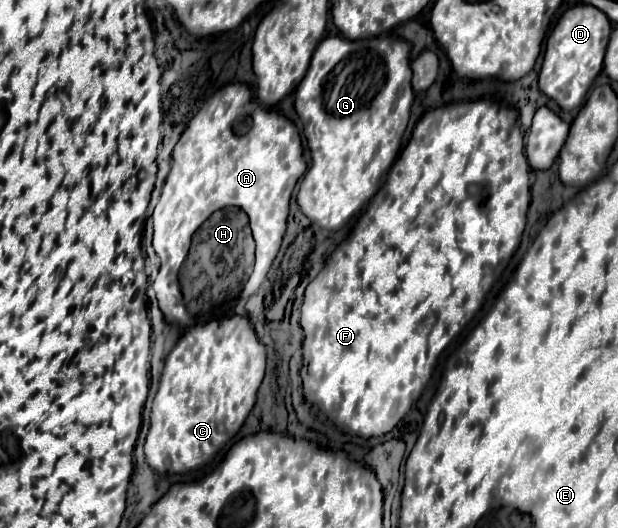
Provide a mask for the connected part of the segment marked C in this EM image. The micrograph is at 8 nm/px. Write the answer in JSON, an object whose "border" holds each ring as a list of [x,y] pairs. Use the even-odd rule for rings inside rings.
{"border":[[[230,315],[220,321],[190,329],[168,353],[158,393],[152,403],[152,427],[144,443],[148,465],[158,473],[186,473],[208,463],[222,445],[232,439],[248,417],[256,401],[256,391],[266,369],[264,345],[258,341],[250,321],[242,315]]]}

